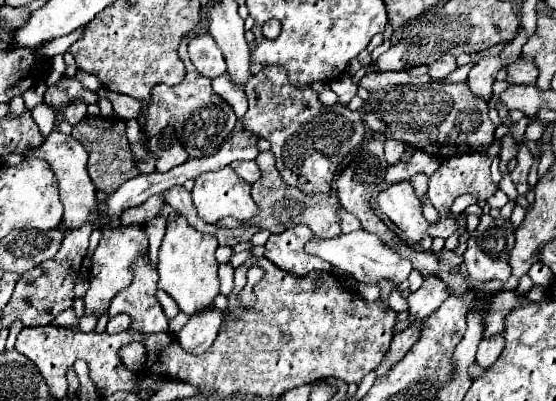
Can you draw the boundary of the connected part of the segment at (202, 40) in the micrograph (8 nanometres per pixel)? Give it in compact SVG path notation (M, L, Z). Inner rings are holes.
M210 33L194 35L188 43L188 53L196 71L204 77L214 79L226 71L226 61L222 57L222 51L218 49Z

